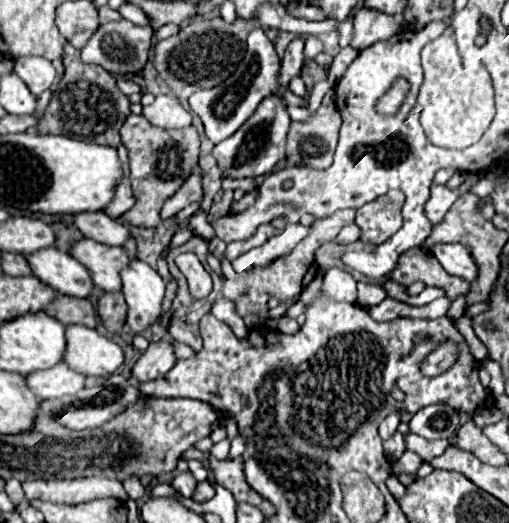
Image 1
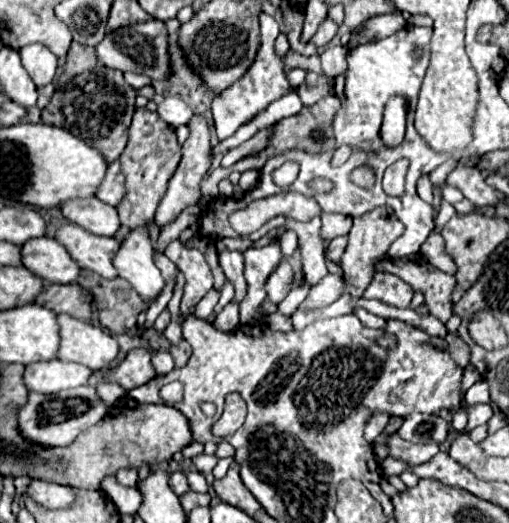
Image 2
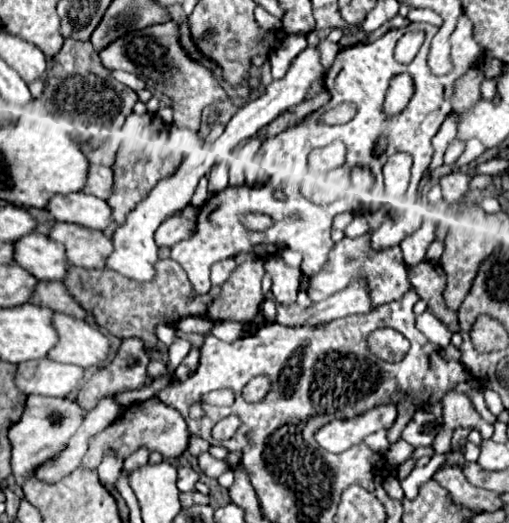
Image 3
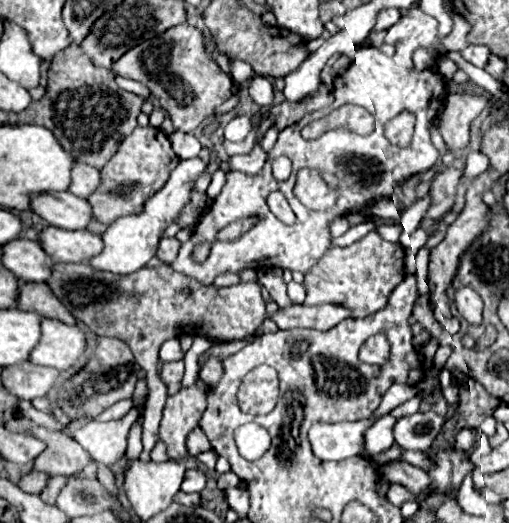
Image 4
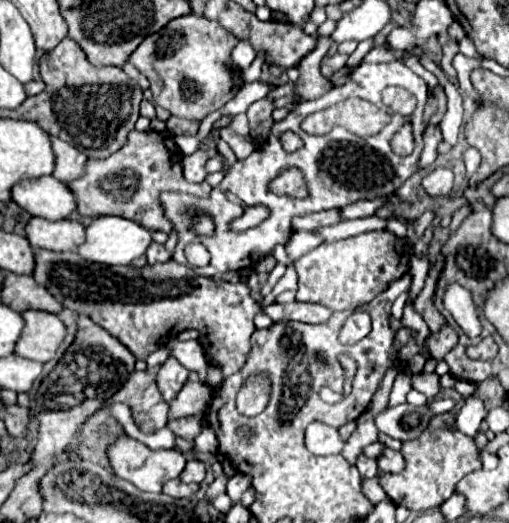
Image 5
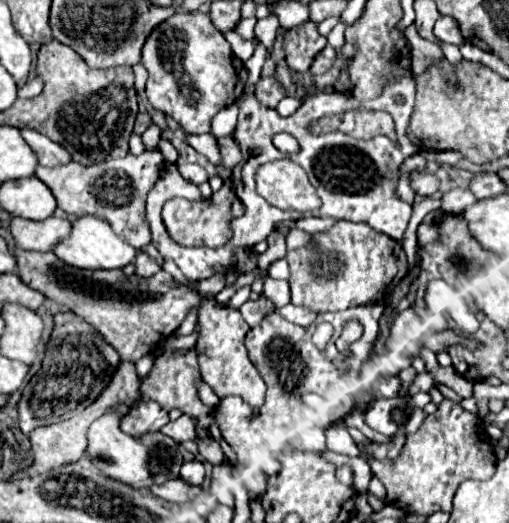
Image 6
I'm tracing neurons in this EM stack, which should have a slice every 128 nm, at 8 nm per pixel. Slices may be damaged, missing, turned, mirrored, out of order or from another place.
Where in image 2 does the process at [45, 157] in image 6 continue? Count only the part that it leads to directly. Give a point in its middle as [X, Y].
[112, 191]

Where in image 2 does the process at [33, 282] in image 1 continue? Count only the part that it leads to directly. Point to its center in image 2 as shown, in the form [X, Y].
[9, 288]

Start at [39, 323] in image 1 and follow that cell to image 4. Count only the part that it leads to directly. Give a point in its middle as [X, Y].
[6, 336]

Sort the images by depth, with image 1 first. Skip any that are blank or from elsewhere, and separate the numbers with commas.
1, 2, 3, 4, 5, 6

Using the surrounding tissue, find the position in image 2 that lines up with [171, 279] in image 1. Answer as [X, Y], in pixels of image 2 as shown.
[178, 273]

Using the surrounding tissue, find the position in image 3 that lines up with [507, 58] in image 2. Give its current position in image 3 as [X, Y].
[504, 57]

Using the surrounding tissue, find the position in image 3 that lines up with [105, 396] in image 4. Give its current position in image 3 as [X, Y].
[107, 391]

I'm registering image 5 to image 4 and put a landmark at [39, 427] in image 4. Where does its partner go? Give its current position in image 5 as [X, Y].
[38, 421]

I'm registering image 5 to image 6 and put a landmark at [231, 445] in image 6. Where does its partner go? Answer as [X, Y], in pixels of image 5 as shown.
[235, 442]

